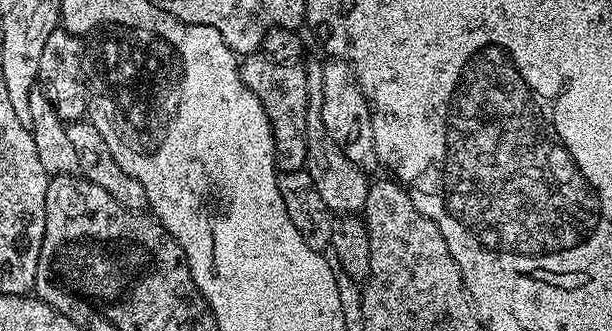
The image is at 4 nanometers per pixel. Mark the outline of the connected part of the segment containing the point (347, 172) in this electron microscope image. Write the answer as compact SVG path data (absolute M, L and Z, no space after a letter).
M304 60L307 73L307 157L304 170L311 177L315 189L319 189L319 197L323 197L323 205L331 213L341 217L349 217L354 213L364 212L367 193L371 182L370 176L355 165L343 154L343 149L335 145L331 133L327 133L327 125L323 125L323 69L322 60Z

